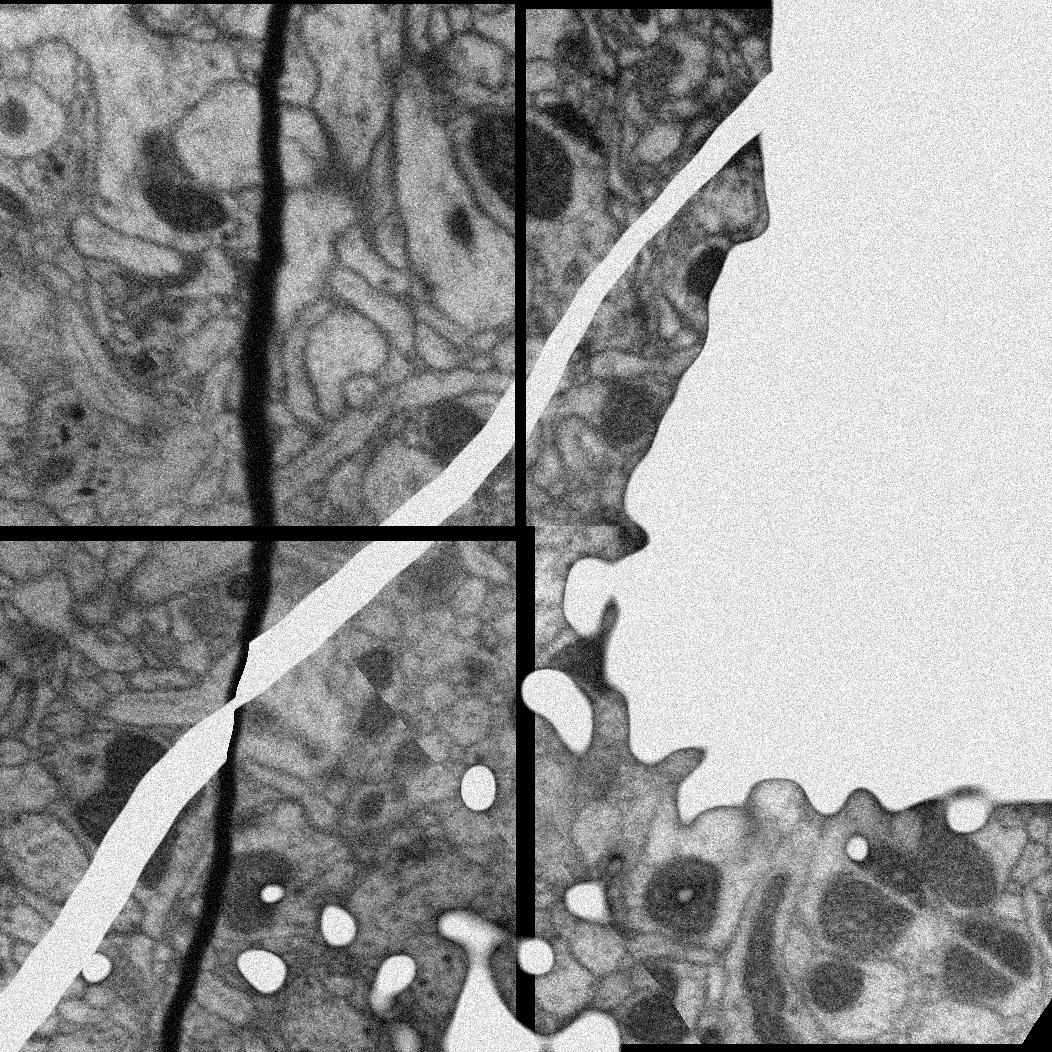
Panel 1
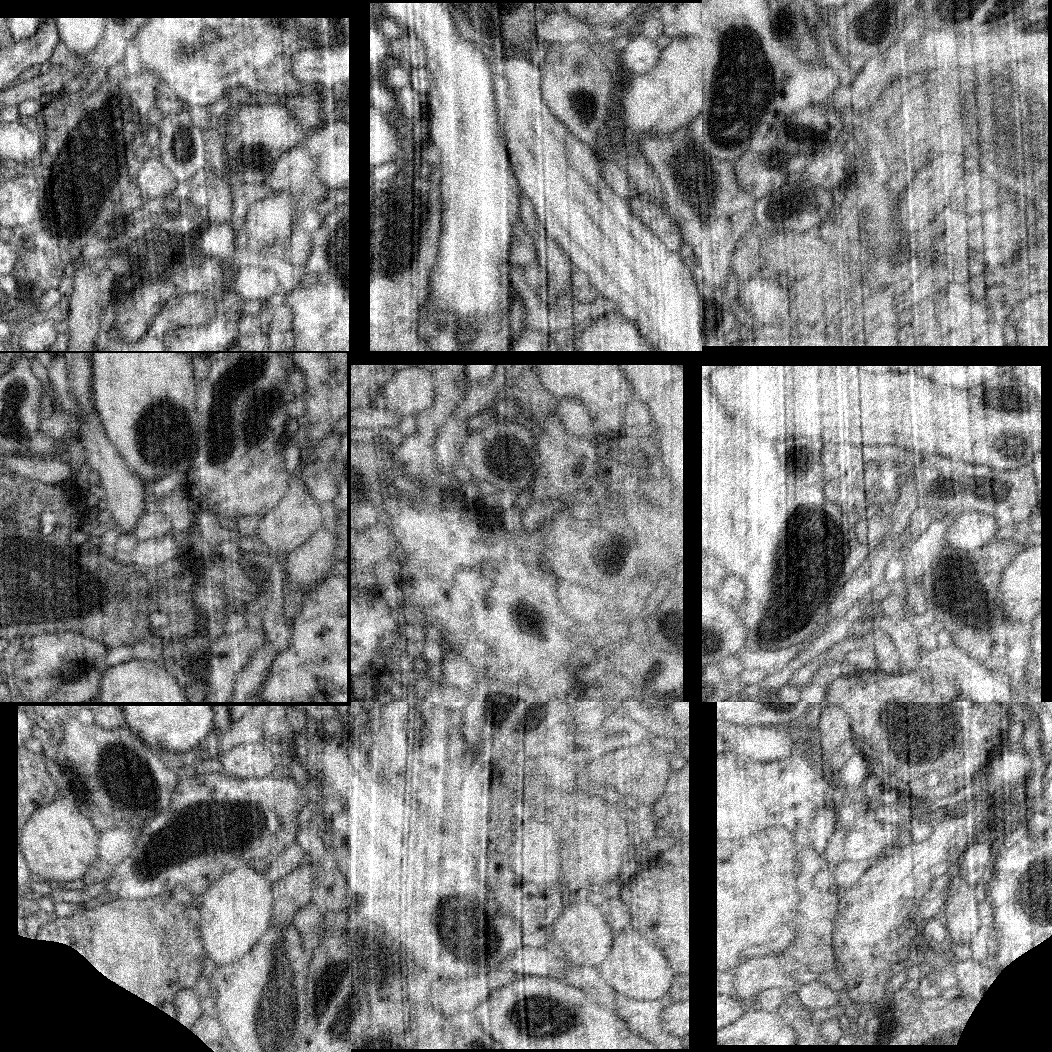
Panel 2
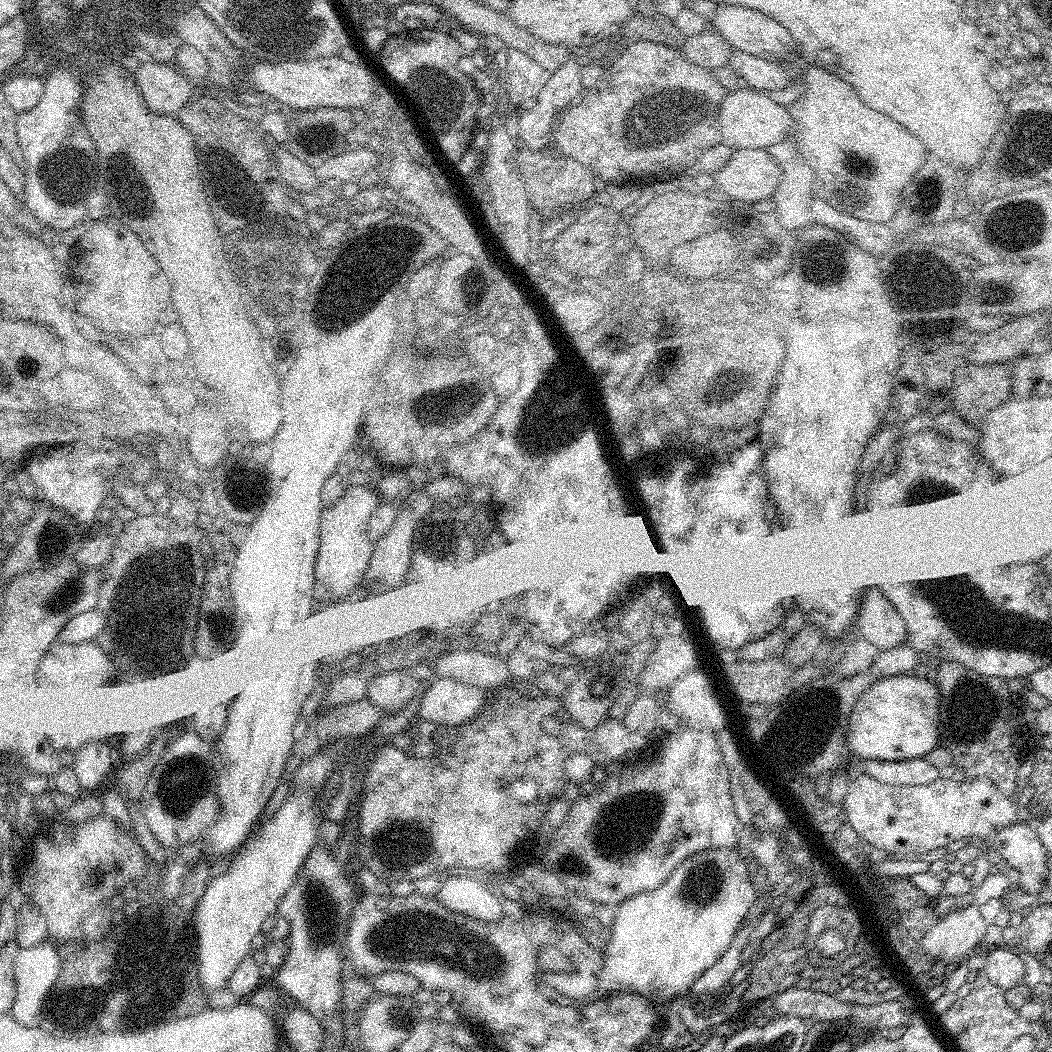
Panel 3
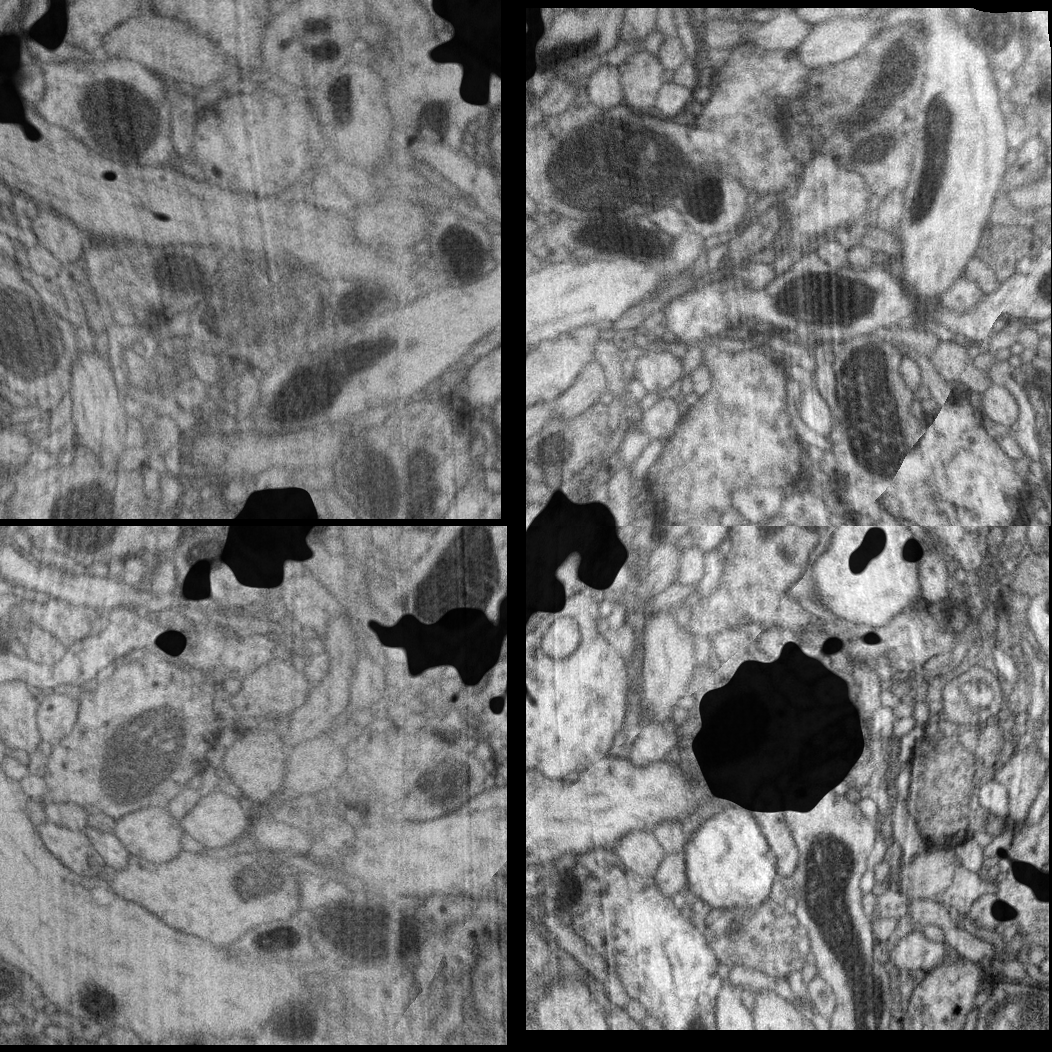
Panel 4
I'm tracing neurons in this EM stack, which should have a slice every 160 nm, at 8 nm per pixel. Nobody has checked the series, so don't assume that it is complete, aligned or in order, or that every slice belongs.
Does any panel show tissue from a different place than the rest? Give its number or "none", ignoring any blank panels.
none

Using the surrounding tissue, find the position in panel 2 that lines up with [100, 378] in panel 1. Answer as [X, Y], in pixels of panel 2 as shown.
[870, 195]

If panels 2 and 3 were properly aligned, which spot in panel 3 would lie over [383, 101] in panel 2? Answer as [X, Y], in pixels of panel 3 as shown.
[305, 950]

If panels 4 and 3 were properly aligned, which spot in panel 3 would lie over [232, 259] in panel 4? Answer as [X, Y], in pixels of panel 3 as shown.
[222, 254]

